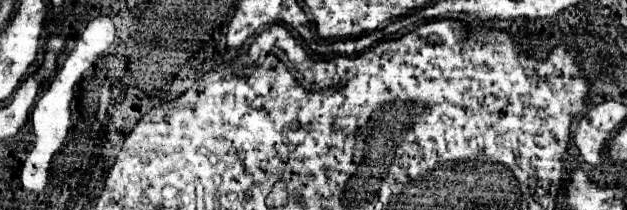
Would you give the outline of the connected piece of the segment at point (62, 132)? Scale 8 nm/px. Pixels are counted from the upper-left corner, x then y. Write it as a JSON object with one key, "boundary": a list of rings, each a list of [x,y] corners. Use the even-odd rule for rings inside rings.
{"boundary":[[[96,16],[92,22],[88,22],[86,30],[82,32],[82,36],[78,38],[78,44],[76,48],[68,54],[68,58],[64,60],[62,68],[58,70],[56,78],[52,80],[50,88],[46,90],[46,94],[38,100],[38,104],[34,106],[32,114],[30,116],[32,127],[36,132],[36,144],[30,152],[30,156],[26,158],[24,162],[24,168],[22,168],[22,186],[28,190],[28,192],[34,192],[34,194],[44,194],[48,190],[48,186],[52,184],[52,176],[50,176],[50,160],[52,160],[52,154],[62,146],[68,130],[70,130],[70,104],[72,104],[72,98],[74,98],[74,86],[78,82],[78,78],[82,76],[84,70],[88,70],[94,60],[104,54],[112,42],[114,42],[114,24],[112,24],[112,18],[110,16]]]}

